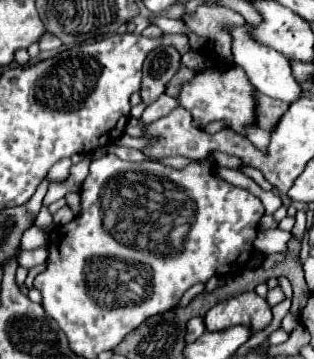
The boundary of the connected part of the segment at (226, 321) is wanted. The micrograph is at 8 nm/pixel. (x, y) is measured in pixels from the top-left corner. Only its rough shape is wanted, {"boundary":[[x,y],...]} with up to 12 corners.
{"boundary":[[254,290],[204,316],[210,332],[246,326],[252,334],[272,322],[272,310]]}

